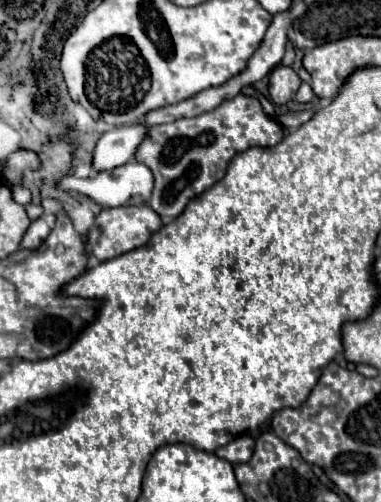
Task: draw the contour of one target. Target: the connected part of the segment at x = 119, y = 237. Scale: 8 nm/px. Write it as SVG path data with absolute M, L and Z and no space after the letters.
M121 206L121 208L103 208L95 218L93 226L87 232L89 252L97 260L111 260L121 254L127 254L139 246L143 246L149 236L161 228L161 218L149 206Z

